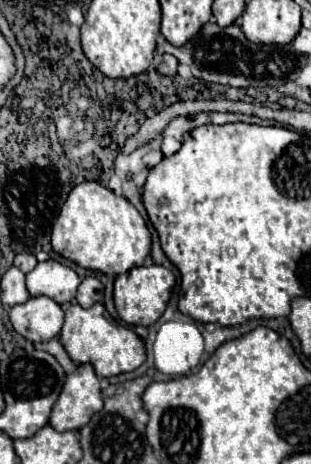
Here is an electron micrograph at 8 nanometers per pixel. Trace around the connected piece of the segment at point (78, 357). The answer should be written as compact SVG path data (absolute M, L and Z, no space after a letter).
M71 304L65 310L65 324L59 332L59 340L75 364L91 364L97 376L109 378L131 372L145 362L143 340L133 332L133 328L121 326L117 320L113 320L103 304L93 304L91 308Z

